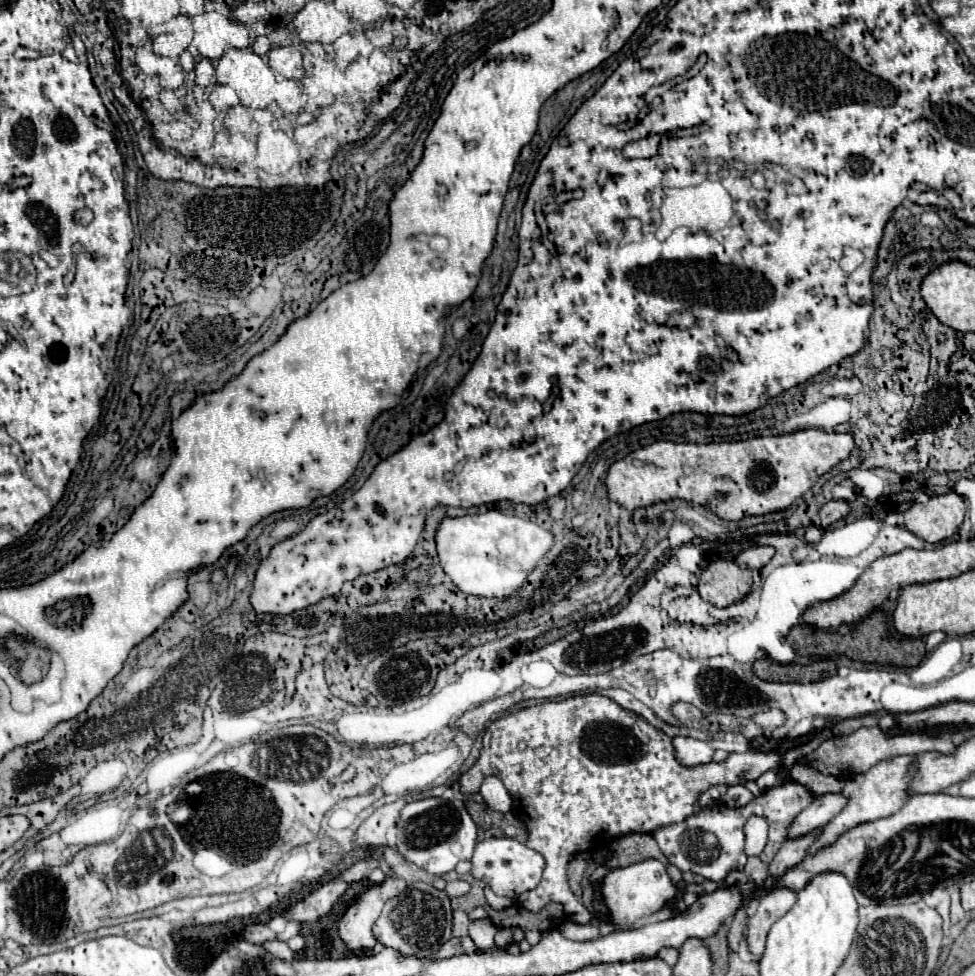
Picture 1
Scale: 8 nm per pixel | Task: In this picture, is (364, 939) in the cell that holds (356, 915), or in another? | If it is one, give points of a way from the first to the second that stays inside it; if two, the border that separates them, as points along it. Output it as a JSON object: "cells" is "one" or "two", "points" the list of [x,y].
{"cells":"one","points":[[358,927]]}

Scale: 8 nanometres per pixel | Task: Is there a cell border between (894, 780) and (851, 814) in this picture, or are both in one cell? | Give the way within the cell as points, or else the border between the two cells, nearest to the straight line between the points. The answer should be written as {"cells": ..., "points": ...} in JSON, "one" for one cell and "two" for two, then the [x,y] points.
{"cells":"one","points":[[877,803]]}

